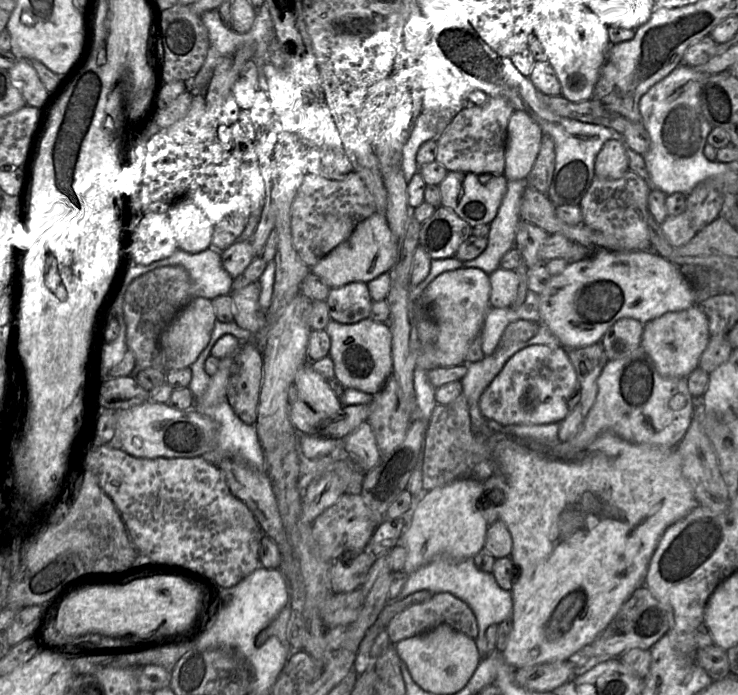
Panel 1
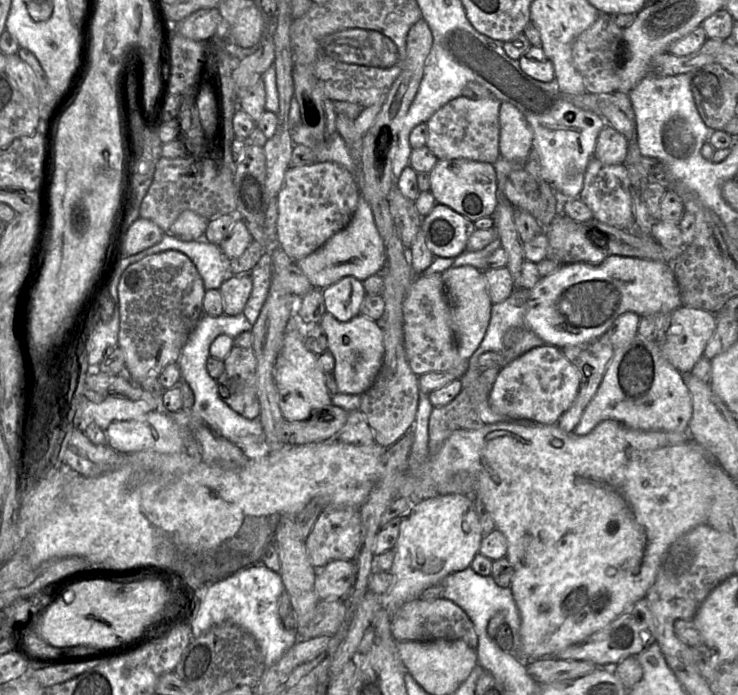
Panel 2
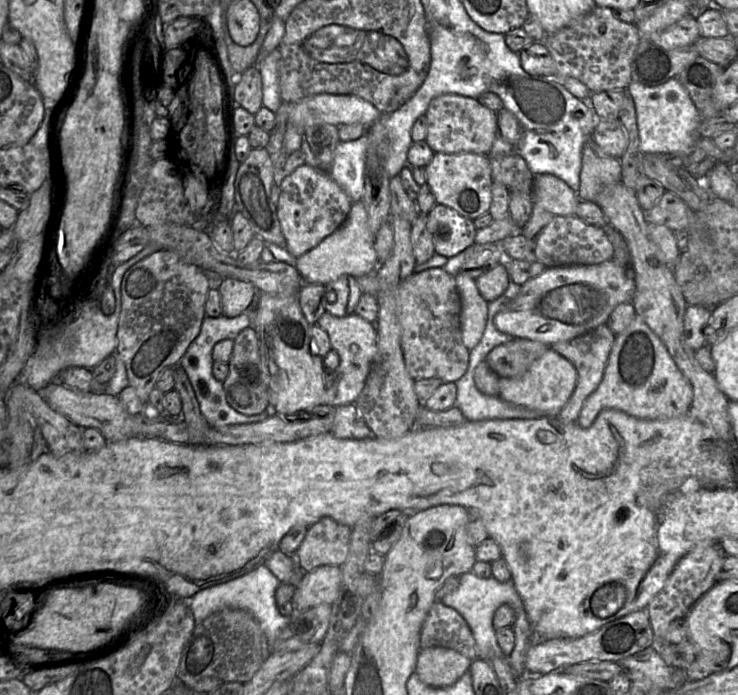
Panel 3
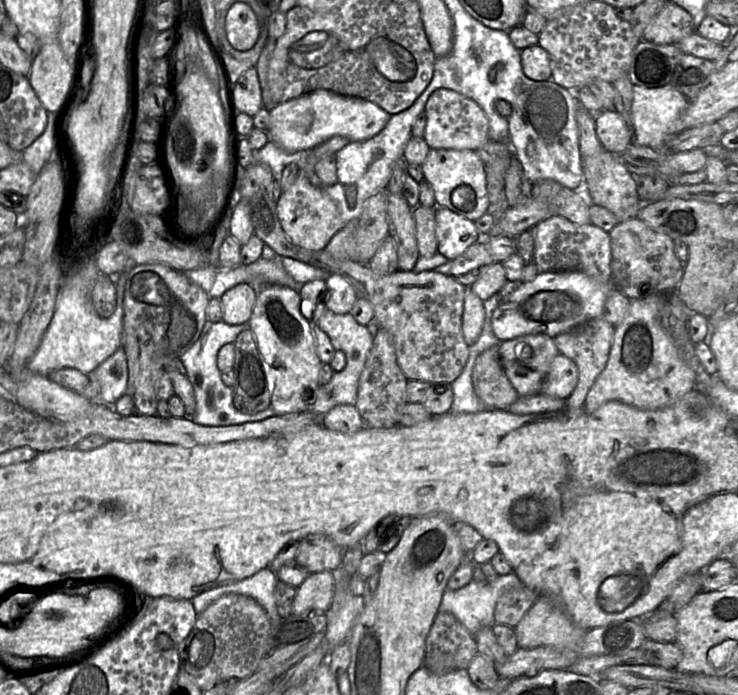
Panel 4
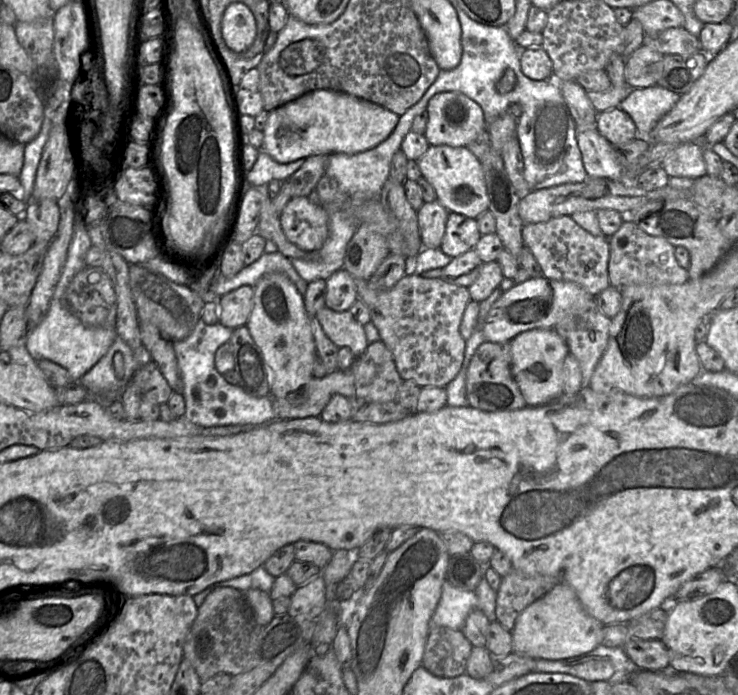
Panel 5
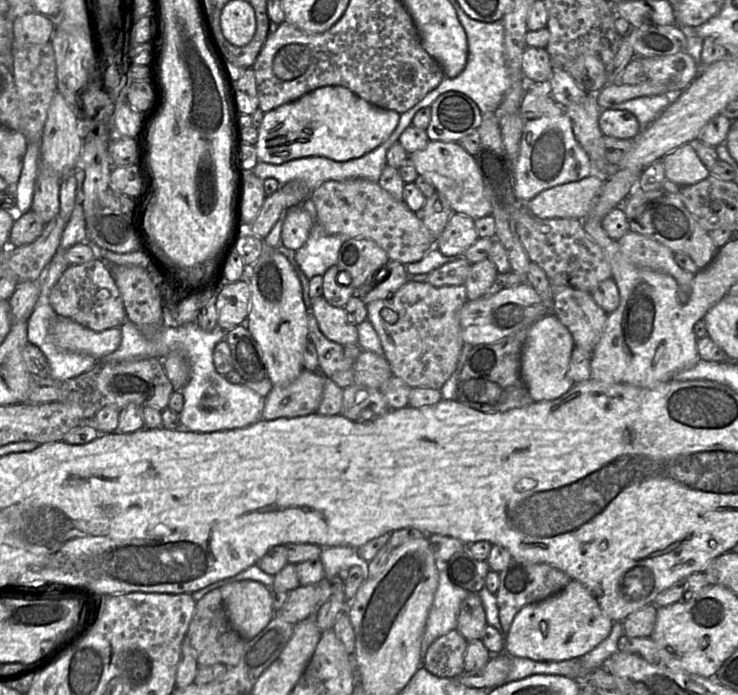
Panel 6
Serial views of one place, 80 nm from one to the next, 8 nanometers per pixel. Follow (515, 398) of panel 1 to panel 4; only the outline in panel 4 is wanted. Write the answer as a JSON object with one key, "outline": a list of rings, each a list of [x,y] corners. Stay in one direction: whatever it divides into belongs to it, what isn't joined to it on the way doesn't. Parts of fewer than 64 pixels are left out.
{"outline":[[[559,354],[543,382],[541,394],[567,400],[578,383],[578,368],[573,360]]]}

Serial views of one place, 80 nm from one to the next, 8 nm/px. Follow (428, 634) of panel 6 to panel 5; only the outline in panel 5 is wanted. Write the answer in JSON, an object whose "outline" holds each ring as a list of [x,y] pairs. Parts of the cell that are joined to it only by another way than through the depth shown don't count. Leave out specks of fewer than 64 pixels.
{"outline":[[[446,578],[442,585],[442,594],[430,620],[432,627],[446,627],[462,630],[469,613],[479,608],[475,591],[454,587]]]}

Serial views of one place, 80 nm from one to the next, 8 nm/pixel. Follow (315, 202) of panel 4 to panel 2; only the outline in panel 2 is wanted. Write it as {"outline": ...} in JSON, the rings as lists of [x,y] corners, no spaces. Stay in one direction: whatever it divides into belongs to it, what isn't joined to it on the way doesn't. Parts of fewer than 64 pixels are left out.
{"outline":[[[326,161],[301,166],[290,165],[276,195],[276,244],[293,261],[311,254],[349,223],[360,195],[352,172],[337,163]]]}

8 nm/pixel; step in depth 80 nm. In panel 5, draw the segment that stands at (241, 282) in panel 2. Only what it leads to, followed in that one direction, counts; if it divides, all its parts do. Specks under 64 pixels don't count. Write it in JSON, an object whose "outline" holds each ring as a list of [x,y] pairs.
{"outline":[[[243,285],[221,296],[217,301],[219,323],[231,329],[247,324],[253,308],[254,287]]]}

